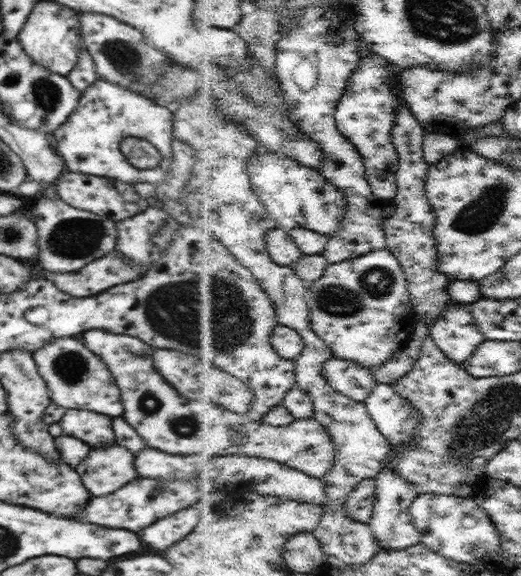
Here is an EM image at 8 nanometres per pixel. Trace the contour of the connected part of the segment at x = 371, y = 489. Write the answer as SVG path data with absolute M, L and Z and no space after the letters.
M367 479L352 492L347 501L347 512L360 523L370 524L375 516L377 479Z

